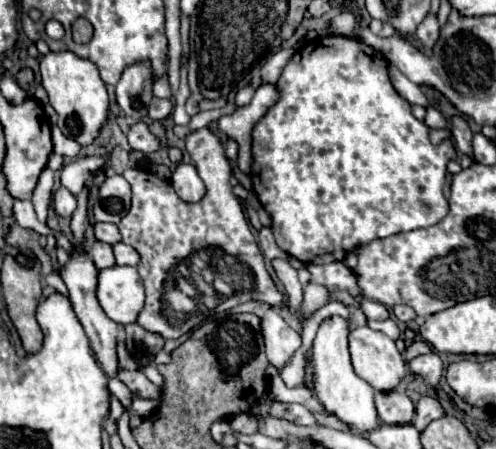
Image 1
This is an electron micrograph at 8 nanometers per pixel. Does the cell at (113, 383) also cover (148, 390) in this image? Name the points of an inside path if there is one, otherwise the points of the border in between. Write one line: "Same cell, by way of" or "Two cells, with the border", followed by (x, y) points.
Two cells, with the border (117, 377), (128, 387), (128, 390), (130, 390), (133, 397)

